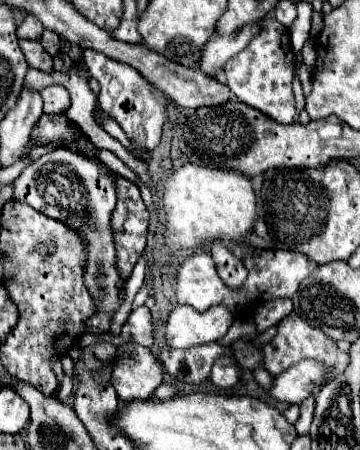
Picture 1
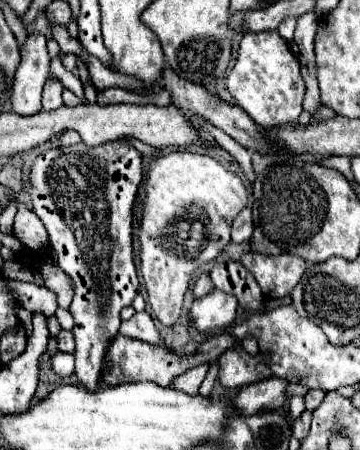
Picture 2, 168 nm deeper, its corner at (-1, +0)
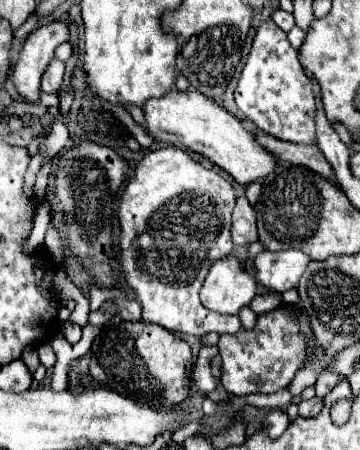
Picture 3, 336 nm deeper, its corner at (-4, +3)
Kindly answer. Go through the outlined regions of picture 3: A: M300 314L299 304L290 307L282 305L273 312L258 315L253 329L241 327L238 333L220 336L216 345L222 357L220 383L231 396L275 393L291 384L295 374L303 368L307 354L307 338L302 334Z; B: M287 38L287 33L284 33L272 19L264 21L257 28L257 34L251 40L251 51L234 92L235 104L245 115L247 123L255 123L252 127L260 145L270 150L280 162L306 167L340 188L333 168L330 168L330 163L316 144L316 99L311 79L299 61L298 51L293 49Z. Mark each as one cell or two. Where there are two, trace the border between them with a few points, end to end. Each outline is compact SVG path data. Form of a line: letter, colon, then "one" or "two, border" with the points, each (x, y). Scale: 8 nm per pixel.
A: one
B: two, border (255, 130), (258, 129), (288, 142), (315, 144)

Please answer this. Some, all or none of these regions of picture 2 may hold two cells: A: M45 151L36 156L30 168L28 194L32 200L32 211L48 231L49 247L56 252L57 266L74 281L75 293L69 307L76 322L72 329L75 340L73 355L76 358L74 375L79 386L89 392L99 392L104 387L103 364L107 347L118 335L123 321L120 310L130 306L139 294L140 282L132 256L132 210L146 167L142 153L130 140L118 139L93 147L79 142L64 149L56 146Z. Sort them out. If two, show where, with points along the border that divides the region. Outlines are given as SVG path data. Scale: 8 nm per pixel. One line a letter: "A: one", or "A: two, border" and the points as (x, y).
A: one

